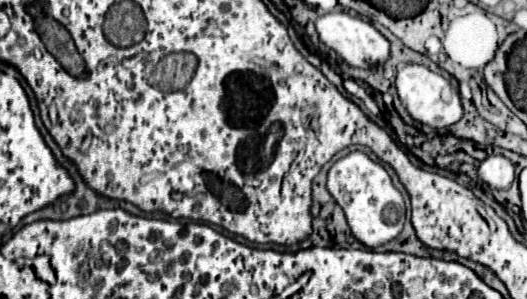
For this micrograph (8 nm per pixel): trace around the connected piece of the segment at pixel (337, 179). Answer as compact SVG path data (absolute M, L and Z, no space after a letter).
M350 152L340 158L328 172L328 190L350 190L348 194L338 196L338 204L342 206L348 226L356 240L360 240L368 248L382 246L394 240L404 226L404 198L394 188L388 172L374 160L370 160L364 152Z

